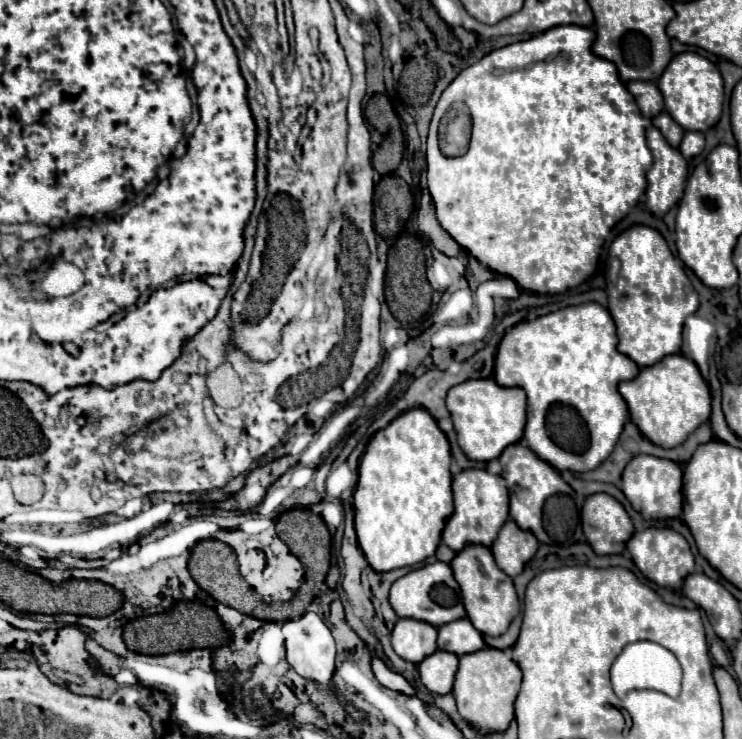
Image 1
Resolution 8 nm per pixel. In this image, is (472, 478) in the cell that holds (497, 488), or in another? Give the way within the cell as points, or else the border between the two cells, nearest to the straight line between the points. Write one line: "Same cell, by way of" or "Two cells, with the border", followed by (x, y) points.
Same cell, by way of (485, 479)

